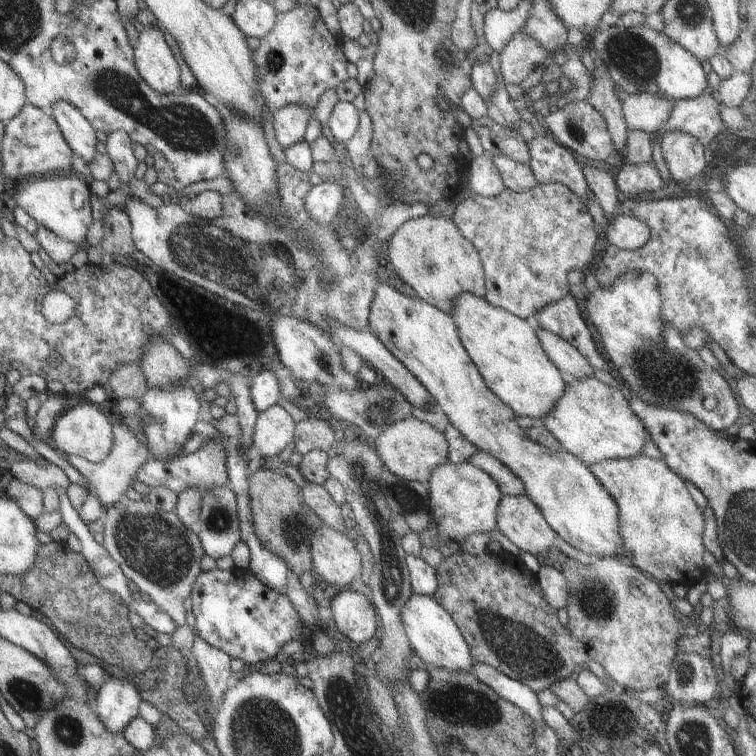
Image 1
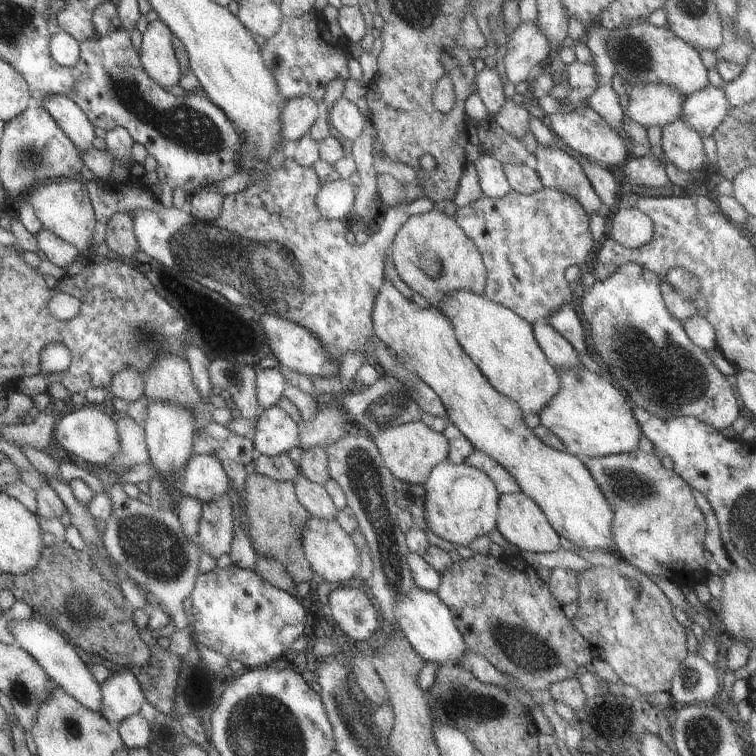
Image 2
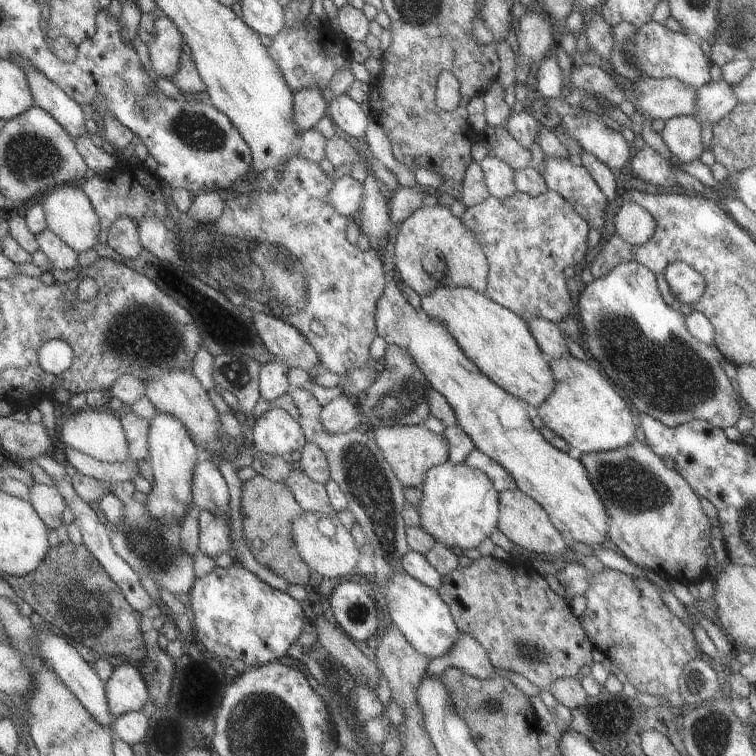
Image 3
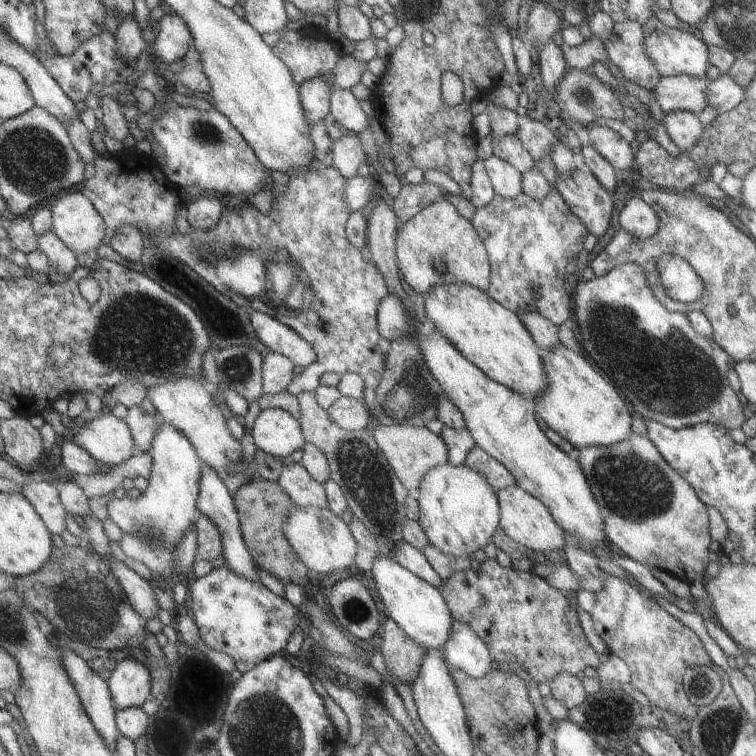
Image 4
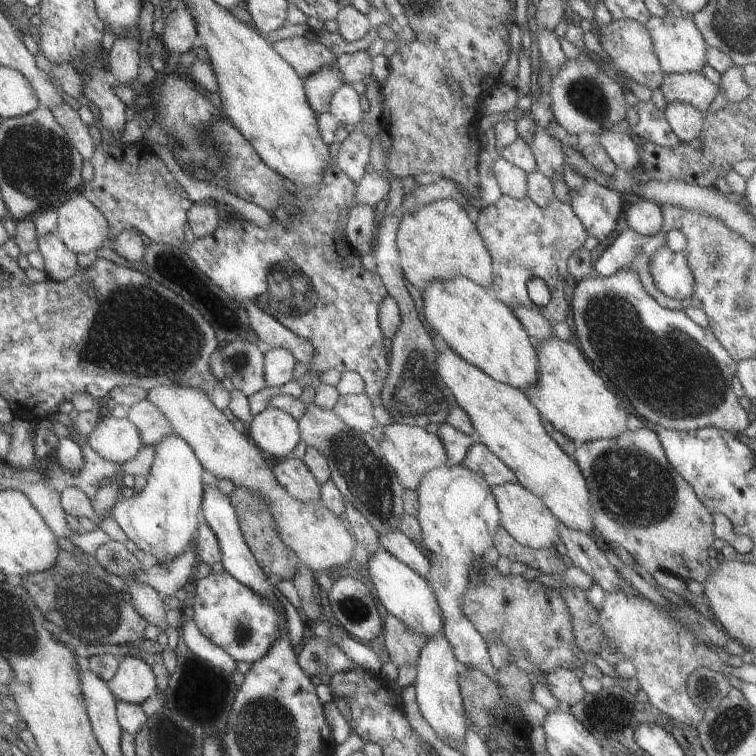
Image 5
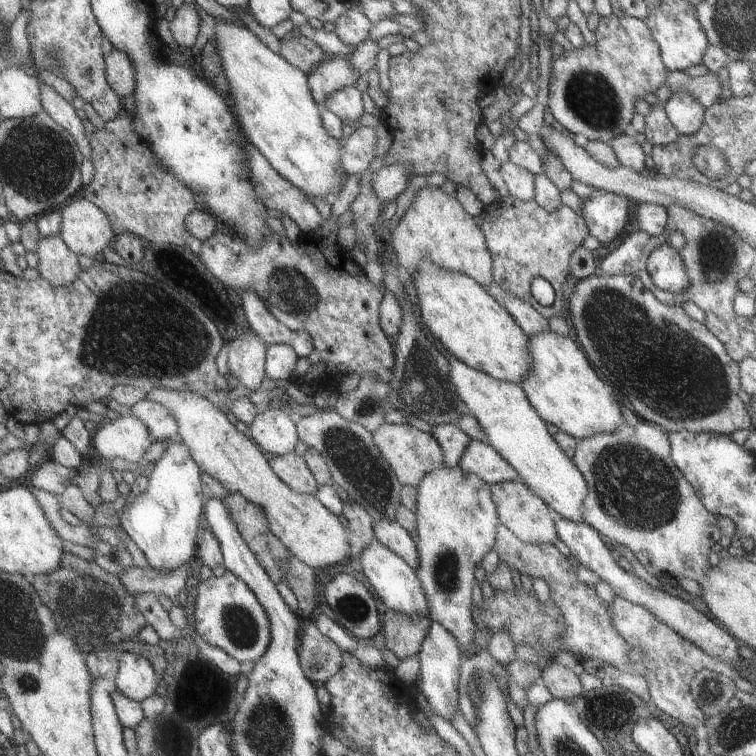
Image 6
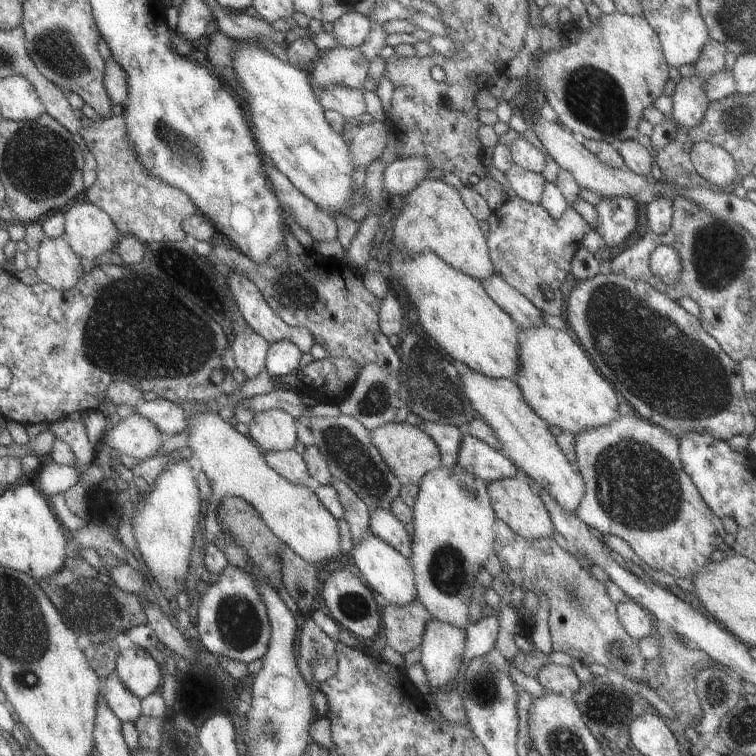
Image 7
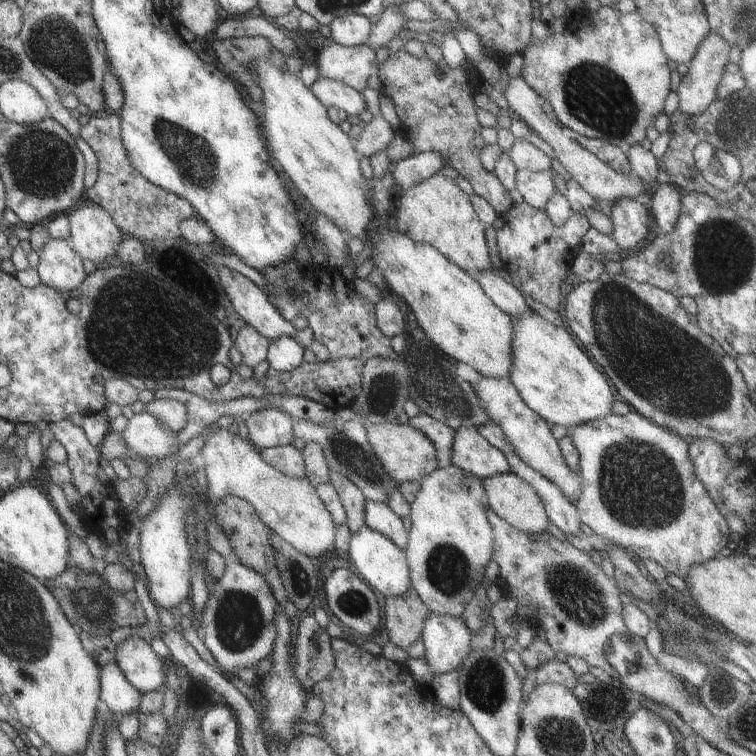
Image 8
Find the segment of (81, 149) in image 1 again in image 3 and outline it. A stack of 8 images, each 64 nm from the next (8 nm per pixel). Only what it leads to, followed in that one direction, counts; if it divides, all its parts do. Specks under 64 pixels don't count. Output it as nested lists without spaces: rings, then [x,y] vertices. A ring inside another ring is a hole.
[[[22,65],[21,69],[26,74],[35,106],[51,114],[72,138],[88,133],[84,123],[88,114],[84,113],[75,100],[72,100],[58,85],[41,75],[40,71],[26,65]]]

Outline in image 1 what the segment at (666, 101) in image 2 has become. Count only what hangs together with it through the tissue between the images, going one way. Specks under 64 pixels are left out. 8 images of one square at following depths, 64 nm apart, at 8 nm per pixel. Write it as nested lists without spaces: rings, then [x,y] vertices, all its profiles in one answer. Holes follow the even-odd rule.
[[[646,91],[630,93],[621,102],[627,128],[653,133],[669,119],[677,100],[667,99]]]

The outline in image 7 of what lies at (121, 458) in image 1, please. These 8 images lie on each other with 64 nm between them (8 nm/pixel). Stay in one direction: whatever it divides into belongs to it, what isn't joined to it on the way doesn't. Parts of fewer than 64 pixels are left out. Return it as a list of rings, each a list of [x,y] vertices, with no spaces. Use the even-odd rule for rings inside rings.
[[[156,398],[154,401],[140,400],[130,412],[136,412],[153,422],[160,432],[172,436],[187,428],[187,416],[179,404],[167,399]]]

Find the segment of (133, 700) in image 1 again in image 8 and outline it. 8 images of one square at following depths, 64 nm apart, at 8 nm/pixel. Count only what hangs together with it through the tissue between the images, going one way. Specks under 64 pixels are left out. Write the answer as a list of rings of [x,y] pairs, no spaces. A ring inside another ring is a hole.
[[[128,637],[116,645],[115,661],[140,694],[165,688],[167,662],[143,638]]]

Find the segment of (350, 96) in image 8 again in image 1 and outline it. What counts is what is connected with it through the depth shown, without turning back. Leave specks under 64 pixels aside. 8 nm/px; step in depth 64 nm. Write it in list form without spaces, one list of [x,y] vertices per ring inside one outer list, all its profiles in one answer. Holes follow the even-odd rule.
[[[338,101],[324,124],[330,130],[328,137],[336,142],[346,142],[359,127],[359,112],[348,101]]]

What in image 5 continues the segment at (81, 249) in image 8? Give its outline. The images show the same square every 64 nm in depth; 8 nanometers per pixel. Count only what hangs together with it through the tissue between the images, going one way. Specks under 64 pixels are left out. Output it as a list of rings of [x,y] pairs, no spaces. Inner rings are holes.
[[[79,191],[54,209],[57,214],[54,233],[74,254],[94,254],[109,244],[108,221]]]

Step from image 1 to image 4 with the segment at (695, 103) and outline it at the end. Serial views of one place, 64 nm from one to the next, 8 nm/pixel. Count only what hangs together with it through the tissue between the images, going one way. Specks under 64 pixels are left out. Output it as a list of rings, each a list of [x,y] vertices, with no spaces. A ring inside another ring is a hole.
[[[722,72],[717,80],[709,81],[707,88],[707,106],[716,106],[718,114],[732,110],[746,100],[745,88]]]

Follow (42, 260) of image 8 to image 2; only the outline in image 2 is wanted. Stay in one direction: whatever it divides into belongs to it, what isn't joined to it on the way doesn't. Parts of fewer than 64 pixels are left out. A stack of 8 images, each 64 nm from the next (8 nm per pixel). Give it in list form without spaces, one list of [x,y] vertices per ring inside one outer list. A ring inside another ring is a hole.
[[[40,229],[36,234],[39,249],[46,254],[46,260],[57,267],[65,269],[72,262],[79,259],[81,252],[75,247],[68,244],[65,240],[58,238],[48,229]]]

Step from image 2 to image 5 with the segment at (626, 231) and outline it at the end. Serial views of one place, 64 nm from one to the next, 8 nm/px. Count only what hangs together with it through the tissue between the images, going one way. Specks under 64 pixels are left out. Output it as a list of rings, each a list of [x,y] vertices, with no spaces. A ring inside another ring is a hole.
[[[629,198],[624,207],[623,217],[628,230],[651,237],[661,231],[663,212],[661,206],[641,198]]]

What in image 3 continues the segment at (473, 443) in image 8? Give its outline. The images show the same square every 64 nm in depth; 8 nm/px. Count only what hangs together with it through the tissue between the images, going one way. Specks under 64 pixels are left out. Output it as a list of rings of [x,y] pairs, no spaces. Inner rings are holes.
[[[471,450],[463,460],[464,464],[467,464],[473,469],[482,471],[495,486],[495,489],[501,493],[508,489],[516,489],[517,484],[515,478],[498,462],[493,461],[487,454],[484,454],[481,450]]]

